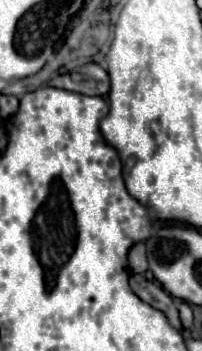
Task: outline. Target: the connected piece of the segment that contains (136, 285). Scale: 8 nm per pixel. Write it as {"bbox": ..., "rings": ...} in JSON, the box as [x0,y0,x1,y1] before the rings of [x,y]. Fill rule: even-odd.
{"bbox":[130,273,182,331],"rings":[[[134,273],[134,275],[130,275],[130,287],[132,287],[132,291],[134,291],[144,303],[148,303],[148,305],[160,309],[160,311],[168,317],[168,321],[170,321],[178,331],[182,331],[182,323],[180,323],[180,317],[178,317],[178,309],[176,309],[172,297],[170,297],[160,285],[148,281],[144,275]]]}

